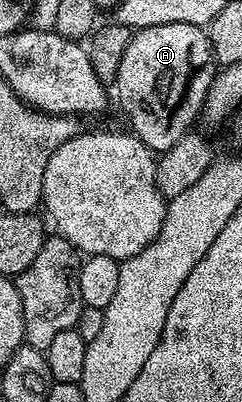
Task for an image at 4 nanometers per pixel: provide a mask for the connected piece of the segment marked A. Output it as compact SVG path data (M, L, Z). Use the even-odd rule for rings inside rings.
M164 23L158 27L137 30L126 44L116 78L118 101L130 120L129 128L134 136L139 137L155 154L167 153L182 136L191 132L193 125L190 124L199 120L202 104L206 101L215 72L214 53L210 50L210 39L203 26Z

